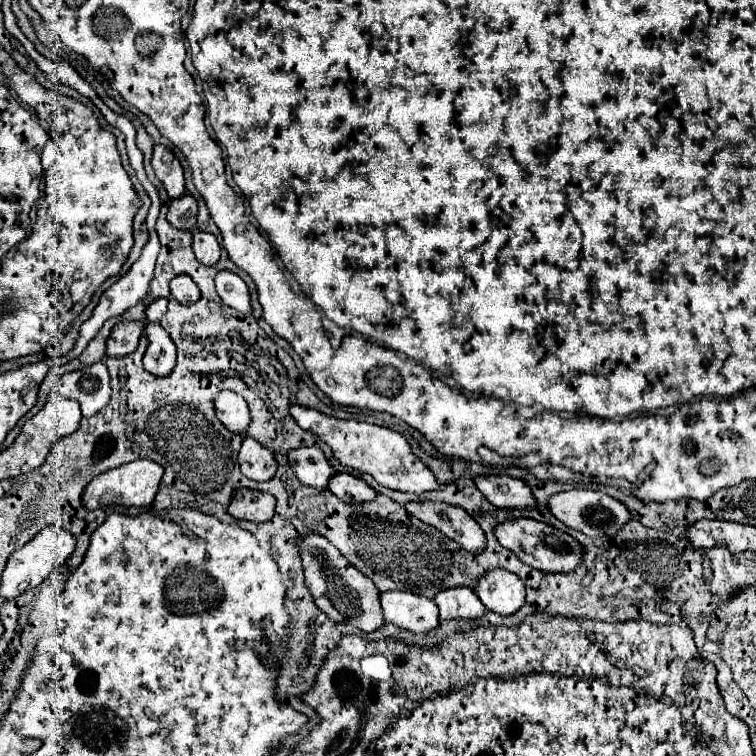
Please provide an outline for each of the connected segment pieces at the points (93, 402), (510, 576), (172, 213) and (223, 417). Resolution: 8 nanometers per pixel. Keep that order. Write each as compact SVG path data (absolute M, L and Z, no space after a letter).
M94 363L84 369L64 373L58 379L56 391L64 397L76 399L82 407L84 417L92 417L98 413L98 409L106 407L106 401L110 399L110 375L106 365Z
M506 569L488 571L484 577L478 579L474 591L486 605L486 609L500 615L510 615L518 611L524 605L526 597L522 581L516 577L516 573L510 573Z
M182 195L178 199L172 199L168 207L168 221L178 229L196 229L196 215L198 215L198 203L192 195Z
M220 391L214 397L214 411L222 425L234 433L242 433L250 423L248 403L234 391Z

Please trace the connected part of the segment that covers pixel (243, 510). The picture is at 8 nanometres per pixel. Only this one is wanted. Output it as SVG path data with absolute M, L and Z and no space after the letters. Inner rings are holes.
M238 489L232 495L228 513L236 519L246 519L252 523L270 521L274 515L274 497L254 489Z

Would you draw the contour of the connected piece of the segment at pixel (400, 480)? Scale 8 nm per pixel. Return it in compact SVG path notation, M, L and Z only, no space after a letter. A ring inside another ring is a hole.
M292 403L288 411L290 411L290 417L298 423L298 427L314 433L326 445L330 445L334 451L334 457L344 467L352 467L362 473L370 473L380 485L396 489L396 491L424 493L424 491L438 489L438 483L436 483L436 477L432 475L432 471L412 453L410 443L400 433L386 429L386 427L370 425L370 423L328 417L312 407L296 405L296 403Z

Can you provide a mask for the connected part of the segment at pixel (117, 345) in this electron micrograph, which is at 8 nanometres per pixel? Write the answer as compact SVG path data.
M120 321L114 325L110 337L108 337L108 345L106 345L106 353L110 357L124 357L128 353L132 353L138 347L138 339L144 333L146 321Z

